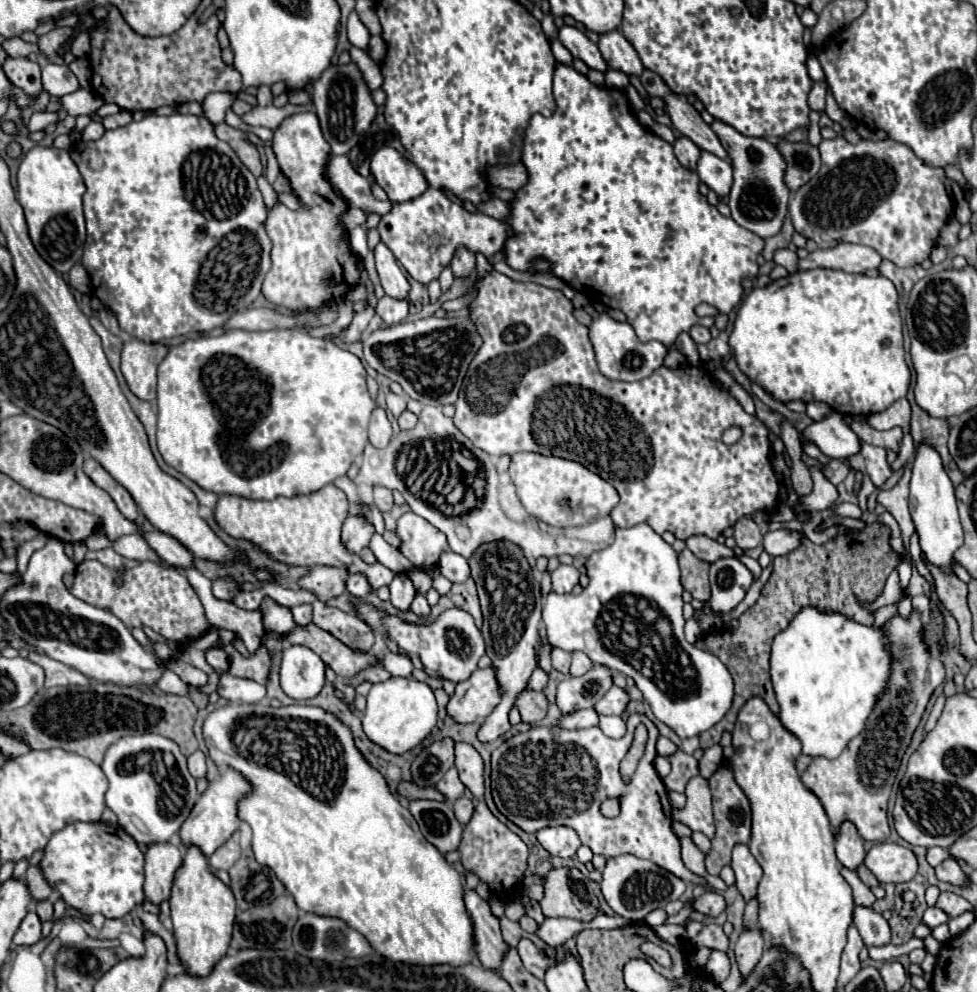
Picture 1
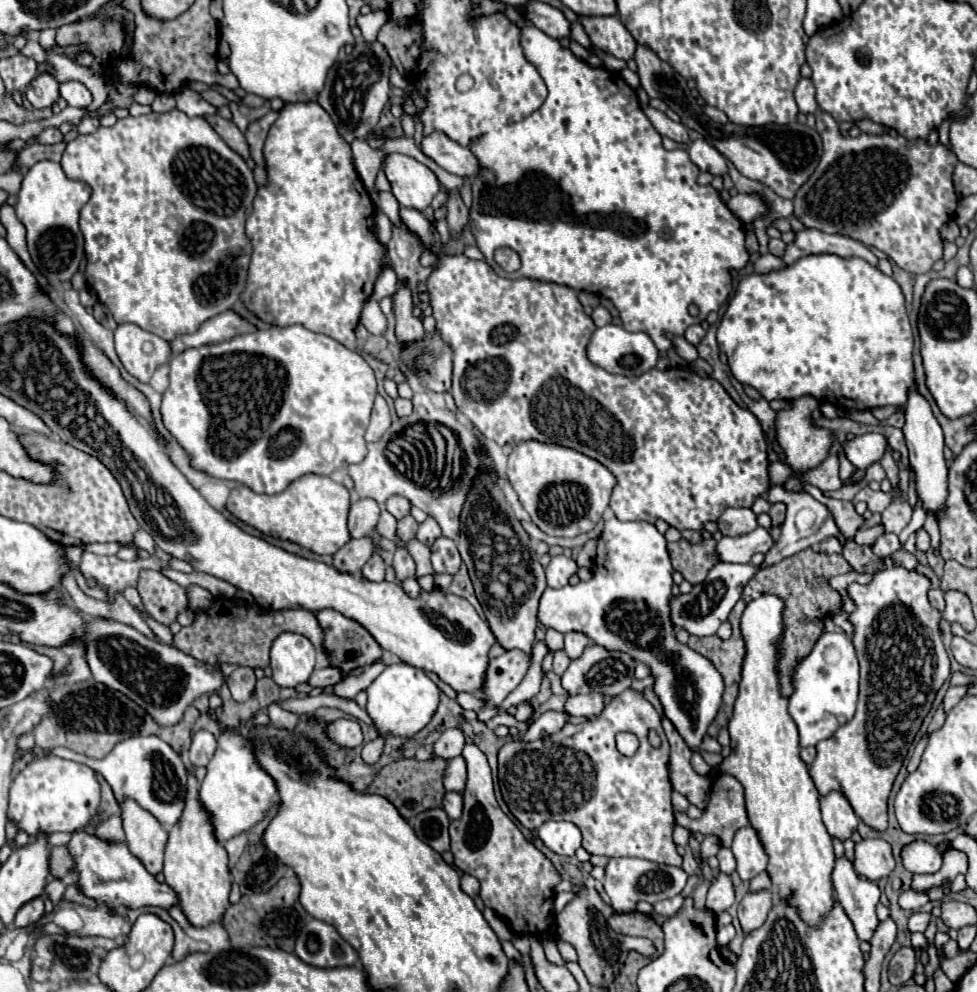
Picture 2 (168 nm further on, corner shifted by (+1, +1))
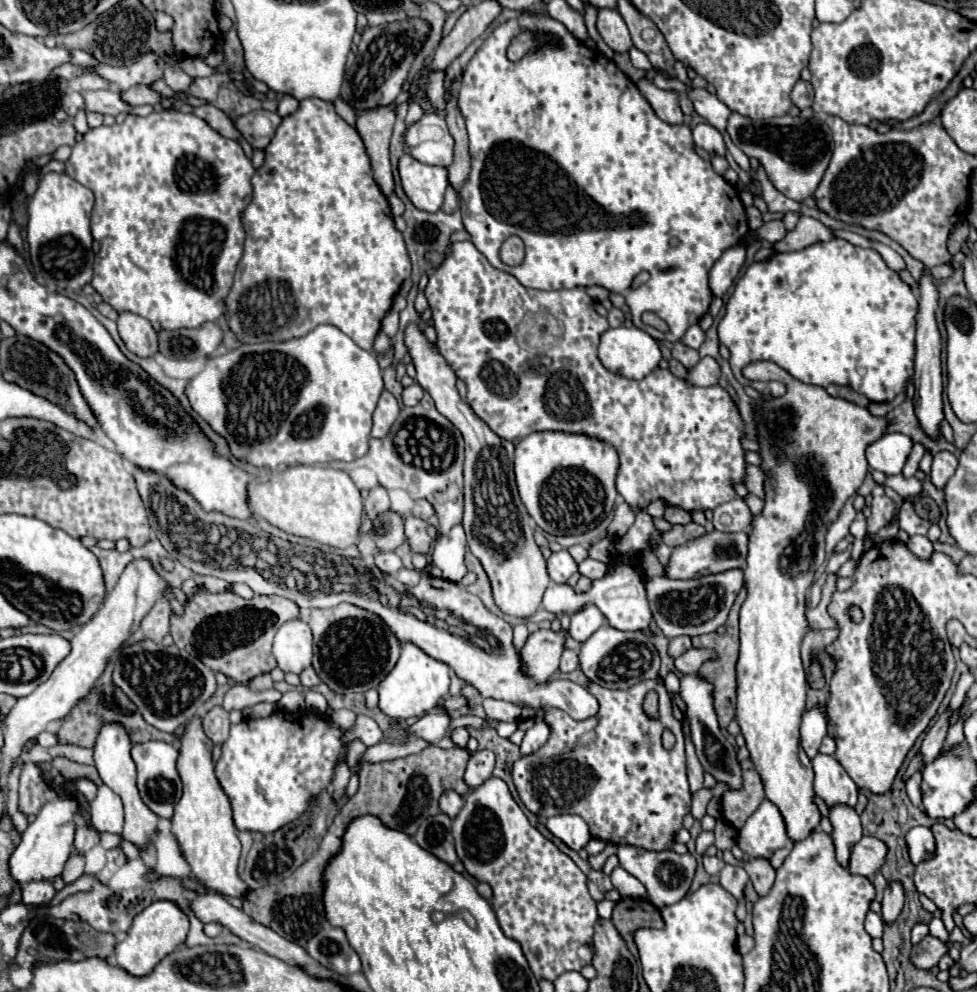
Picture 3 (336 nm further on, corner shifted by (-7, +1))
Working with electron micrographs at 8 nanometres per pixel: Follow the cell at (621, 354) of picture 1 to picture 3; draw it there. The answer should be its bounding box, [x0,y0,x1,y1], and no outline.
[598,326,662,380]

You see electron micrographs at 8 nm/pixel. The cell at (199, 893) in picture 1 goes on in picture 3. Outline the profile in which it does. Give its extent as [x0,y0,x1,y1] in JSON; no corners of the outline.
[172,716,248,898]

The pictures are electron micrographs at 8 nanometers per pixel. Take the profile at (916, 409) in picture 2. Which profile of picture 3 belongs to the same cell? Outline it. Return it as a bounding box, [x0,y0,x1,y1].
[914,274,944,440]

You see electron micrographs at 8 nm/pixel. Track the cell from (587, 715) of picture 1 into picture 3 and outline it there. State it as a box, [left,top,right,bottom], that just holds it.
[520,718,552,754]

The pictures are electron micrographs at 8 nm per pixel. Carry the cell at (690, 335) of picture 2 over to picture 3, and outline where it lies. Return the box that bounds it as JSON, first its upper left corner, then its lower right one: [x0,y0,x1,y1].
[682,324,706,348]

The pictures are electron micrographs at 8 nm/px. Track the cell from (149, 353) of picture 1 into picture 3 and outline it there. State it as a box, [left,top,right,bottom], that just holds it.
[118,312,158,358]

